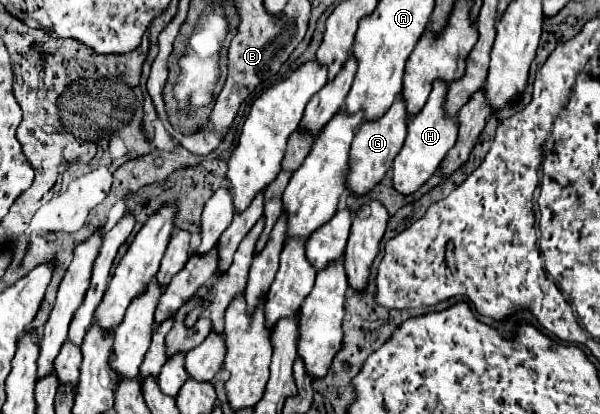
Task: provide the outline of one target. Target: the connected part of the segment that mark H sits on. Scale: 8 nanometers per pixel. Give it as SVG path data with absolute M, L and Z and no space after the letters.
M436 79L434 89L432 89L424 109L408 121L408 137L404 141L404 147L400 149L400 153L396 155L396 159L392 163L394 189L404 193L404 195L410 195L420 185L424 185L434 175L434 171L440 167L440 163L444 161L444 157L452 149L452 145L456 143L458 115L448 115L446 91L448 91L448 85L442 79Z

